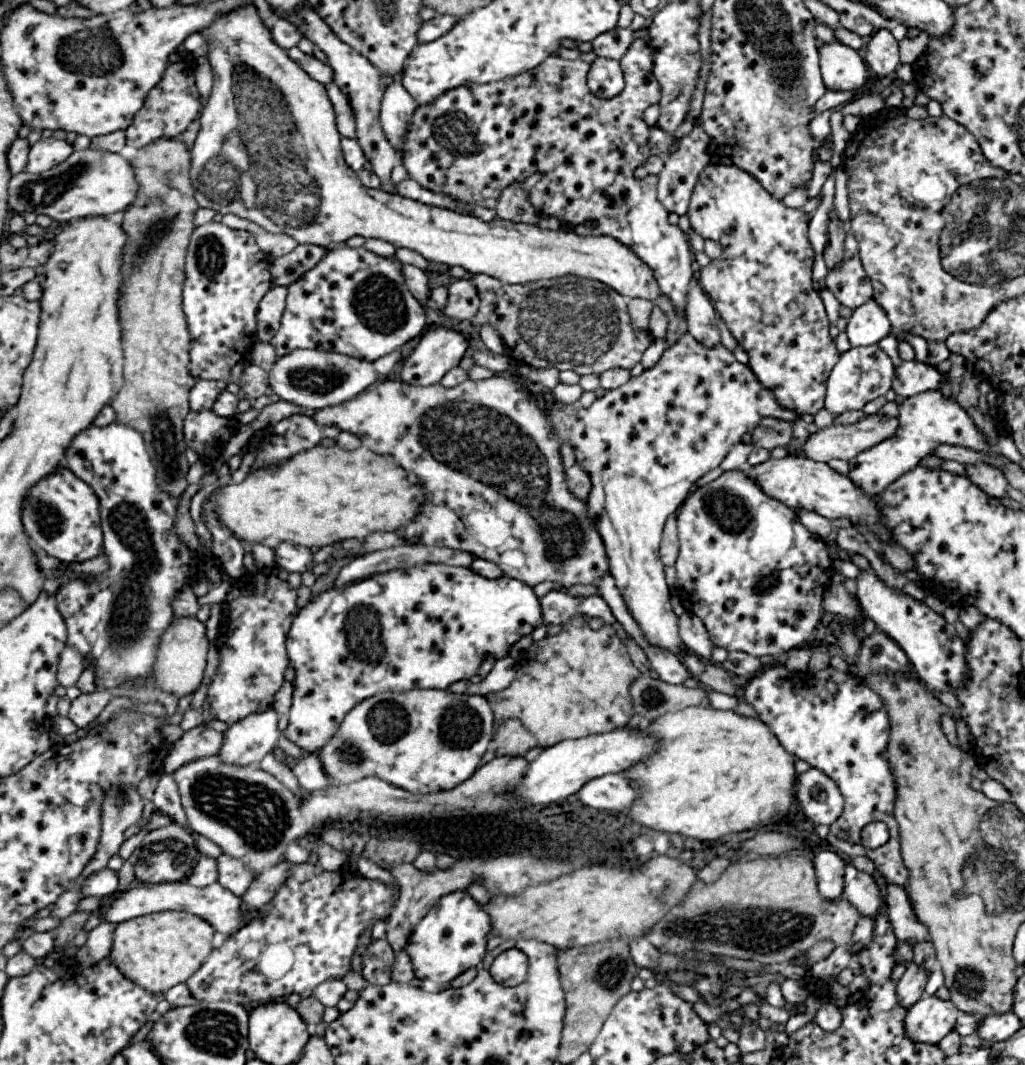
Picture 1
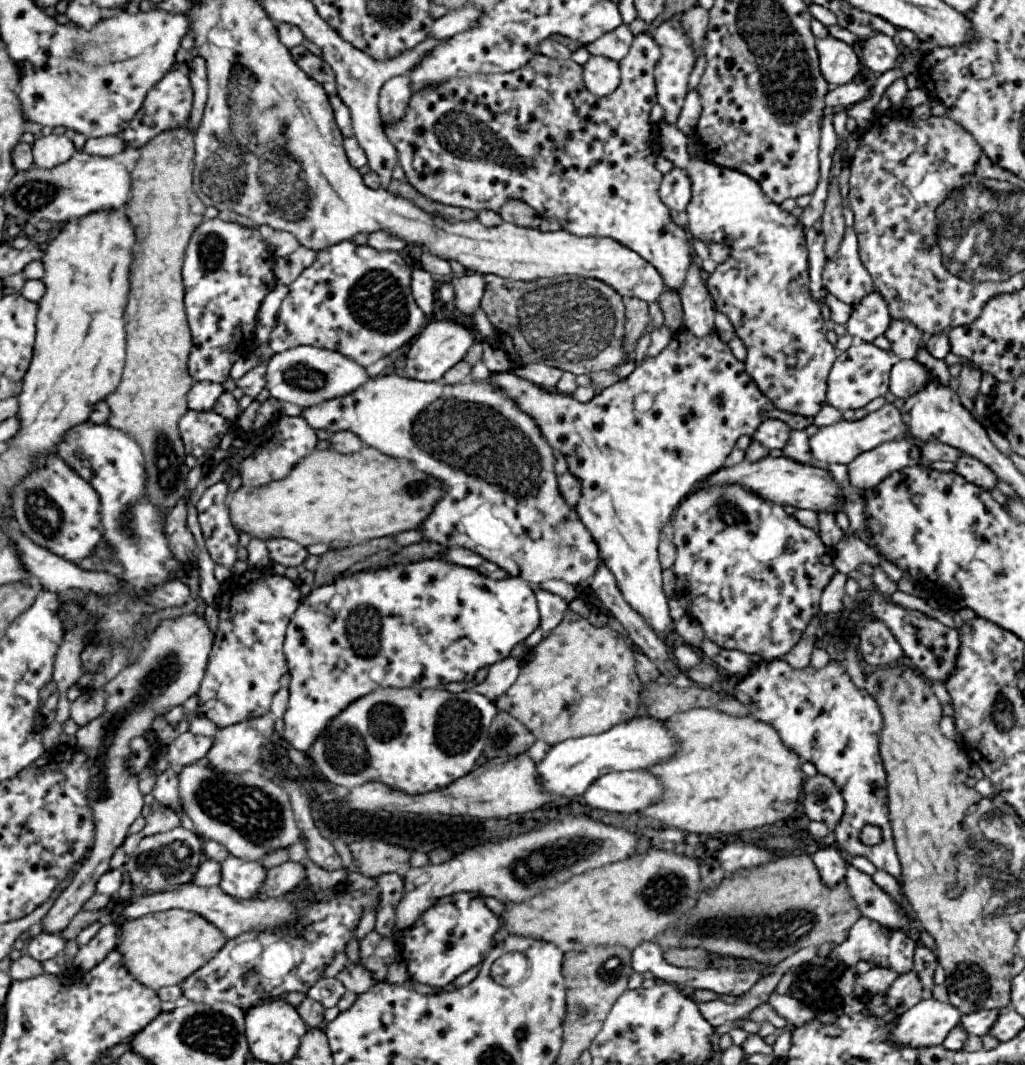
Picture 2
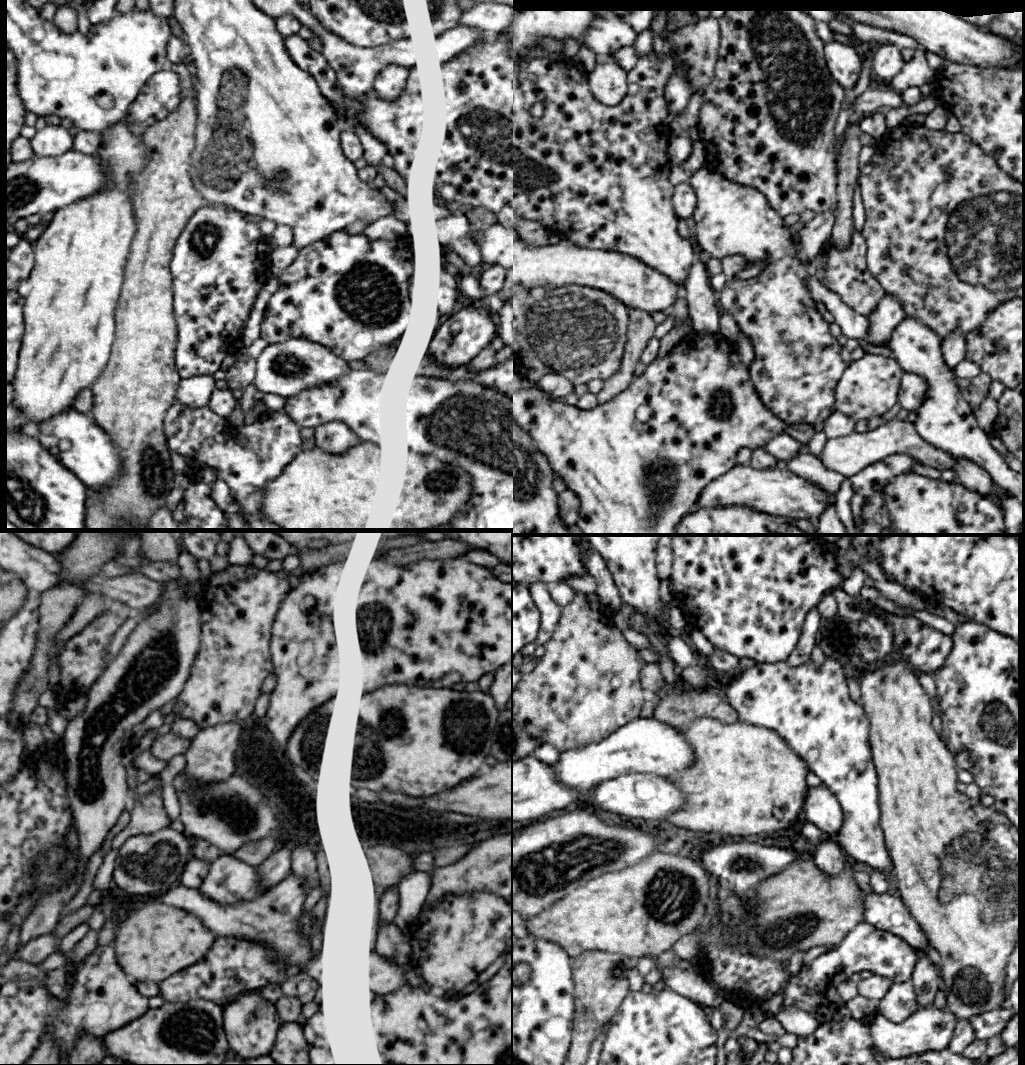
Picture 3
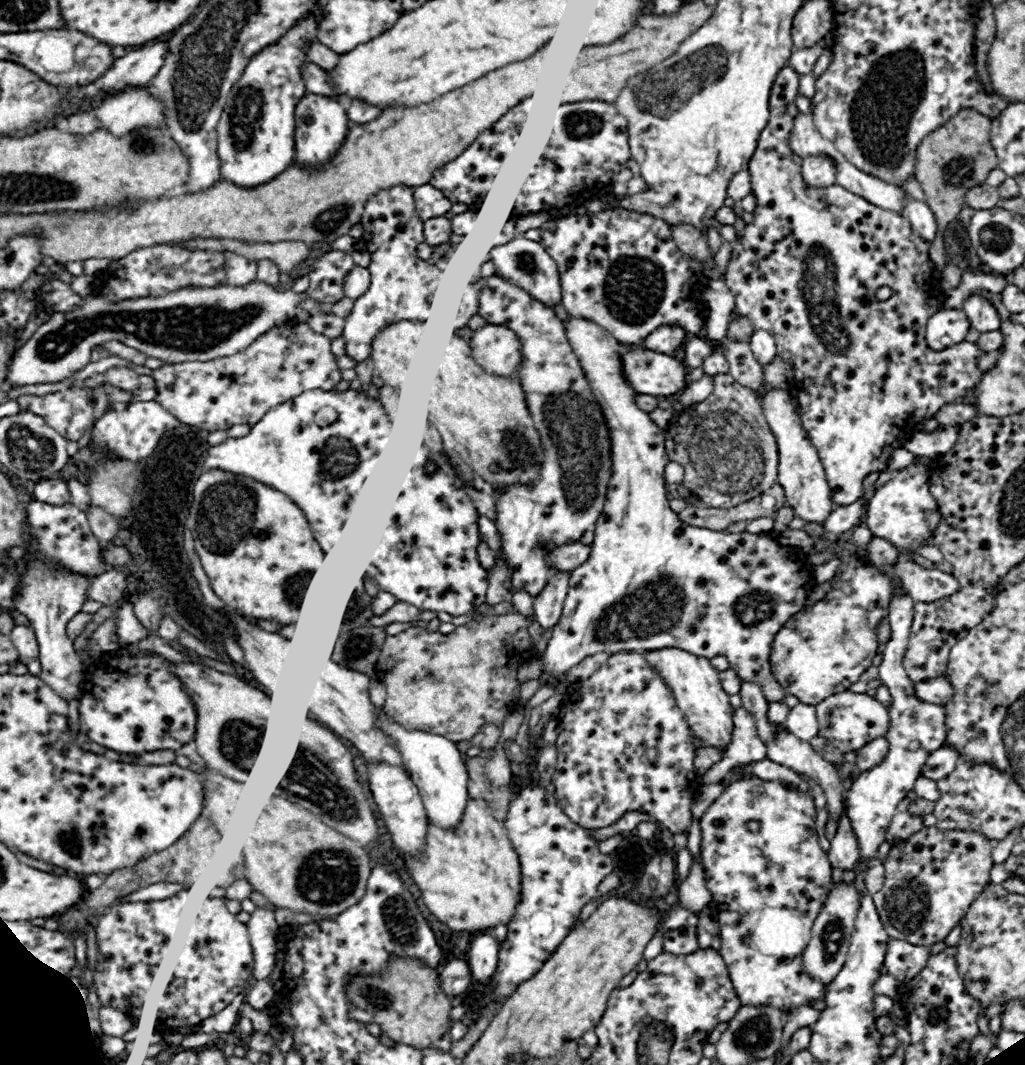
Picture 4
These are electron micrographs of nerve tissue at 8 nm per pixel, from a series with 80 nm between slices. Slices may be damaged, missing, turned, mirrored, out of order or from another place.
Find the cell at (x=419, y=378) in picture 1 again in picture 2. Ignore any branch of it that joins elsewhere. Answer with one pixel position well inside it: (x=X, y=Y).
(x=442, y=344)

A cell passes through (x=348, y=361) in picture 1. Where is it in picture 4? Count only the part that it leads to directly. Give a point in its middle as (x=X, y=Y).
(x=526, y=264)

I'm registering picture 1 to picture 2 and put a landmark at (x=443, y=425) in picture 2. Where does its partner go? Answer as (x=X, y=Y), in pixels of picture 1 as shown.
(x=443, y=425)

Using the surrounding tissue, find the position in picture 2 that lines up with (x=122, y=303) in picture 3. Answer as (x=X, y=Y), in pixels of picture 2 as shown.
(x=133, y=310)

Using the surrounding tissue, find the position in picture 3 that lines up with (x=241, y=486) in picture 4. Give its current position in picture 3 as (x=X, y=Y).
(x=313, y=715)

